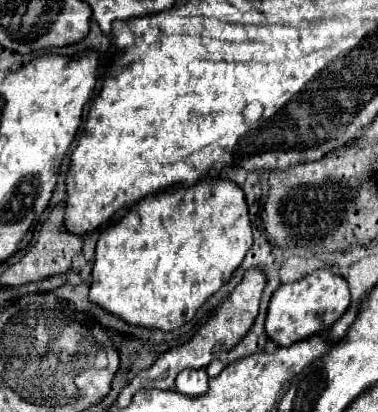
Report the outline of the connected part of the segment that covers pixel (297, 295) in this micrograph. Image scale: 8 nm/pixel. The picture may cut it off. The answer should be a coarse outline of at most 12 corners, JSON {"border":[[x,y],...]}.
{"border":[[341,275],[281,285],[265,331],[281,347],[333,327],[349,309]]}

